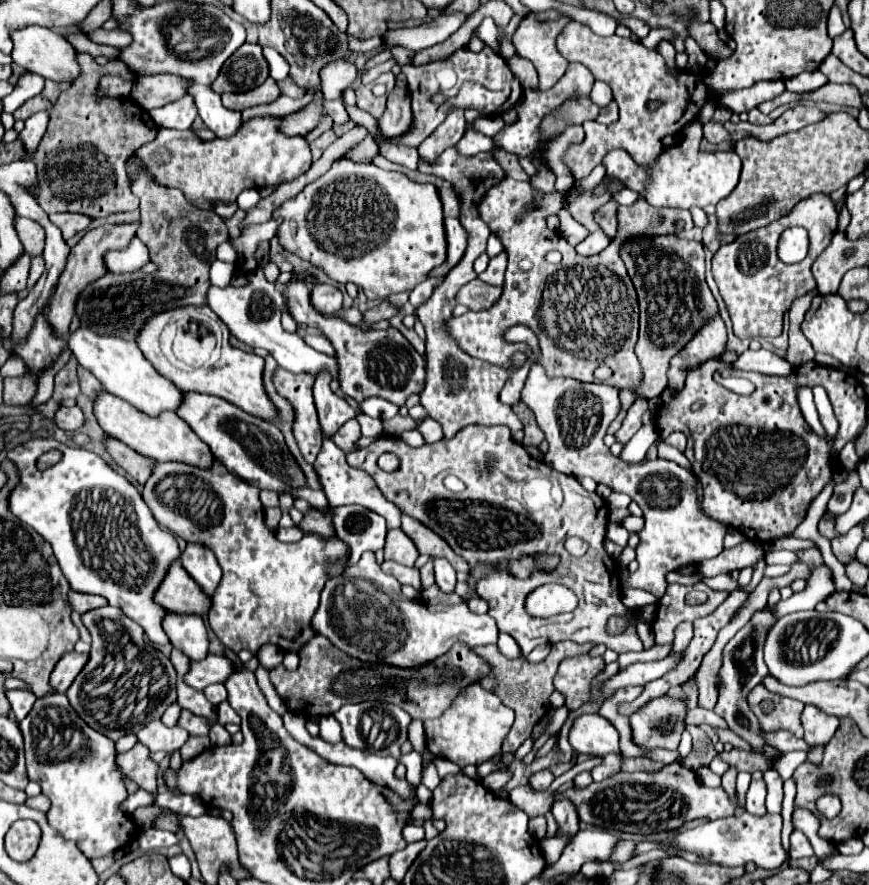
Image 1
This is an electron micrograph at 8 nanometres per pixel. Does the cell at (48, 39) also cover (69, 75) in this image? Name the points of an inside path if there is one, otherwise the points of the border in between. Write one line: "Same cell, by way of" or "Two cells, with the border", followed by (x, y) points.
Same cell, by way of (58, 58)

